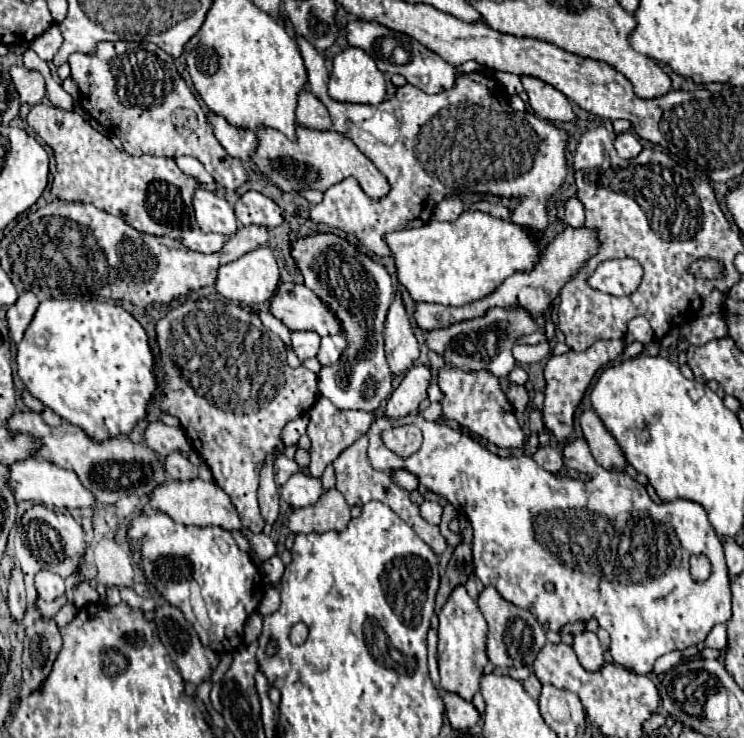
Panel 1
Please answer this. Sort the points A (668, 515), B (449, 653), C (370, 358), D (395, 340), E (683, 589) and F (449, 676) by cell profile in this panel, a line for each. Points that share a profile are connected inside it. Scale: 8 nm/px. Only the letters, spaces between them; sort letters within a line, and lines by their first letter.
A E
B F
C
D

